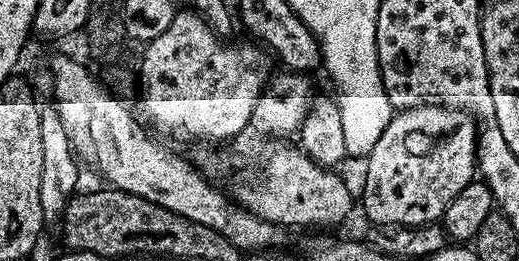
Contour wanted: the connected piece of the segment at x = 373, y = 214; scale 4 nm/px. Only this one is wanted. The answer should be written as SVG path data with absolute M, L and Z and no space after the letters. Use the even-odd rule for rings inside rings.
M438 102L419 104L415 108L396 111L385 134L377 138L377 146L365 158L367 173L363 176L363 212L375 226L388 224L399 228L416 228L436 223L457 194L477 176L479 137L477 124L468 113Z

